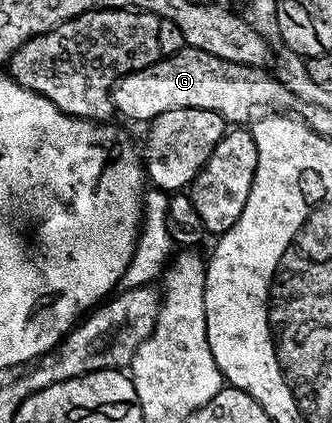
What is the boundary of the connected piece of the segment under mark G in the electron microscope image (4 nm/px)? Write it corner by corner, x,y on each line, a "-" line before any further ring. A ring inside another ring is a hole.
186,45
181,52
160,57
154,66
120,78
111,89
111,105
116,115
143,124
150,124
154,118
161,116
161,112
169,112
173,108
205,108
209,112
217,112
228,124
254,124
261,118
286,115
297,106
295,94
289,92
289,88
285,88
274,73
267,72
257,66
233,64
229,60
221,60
221,56
209,56
209,52

